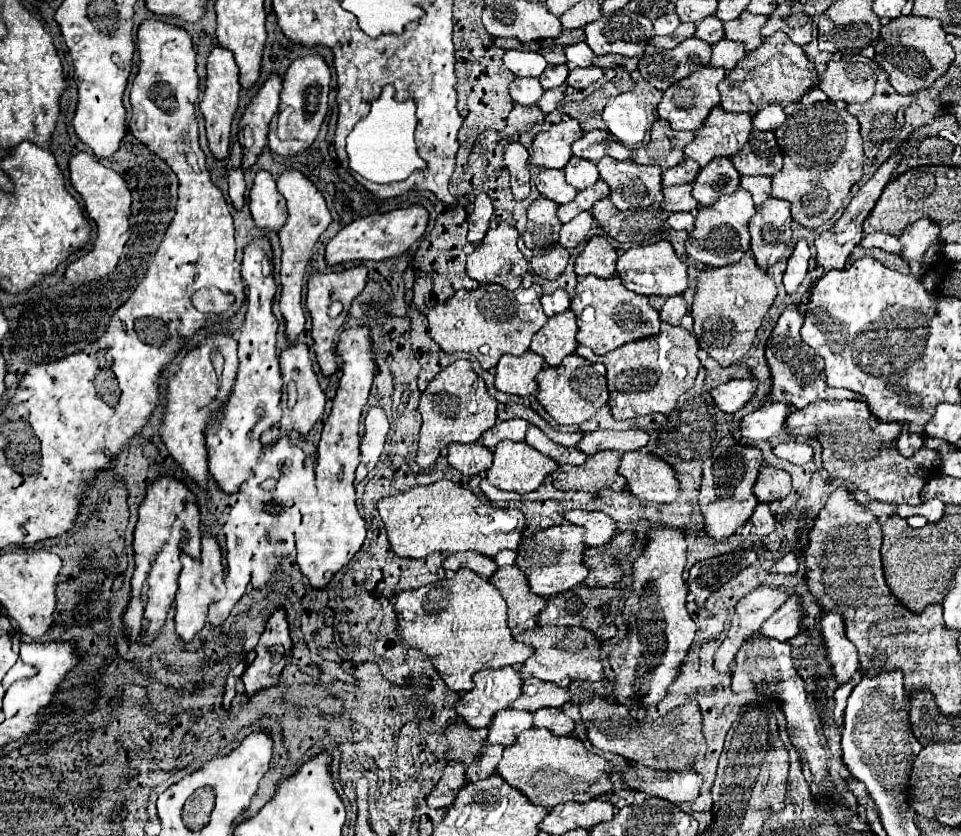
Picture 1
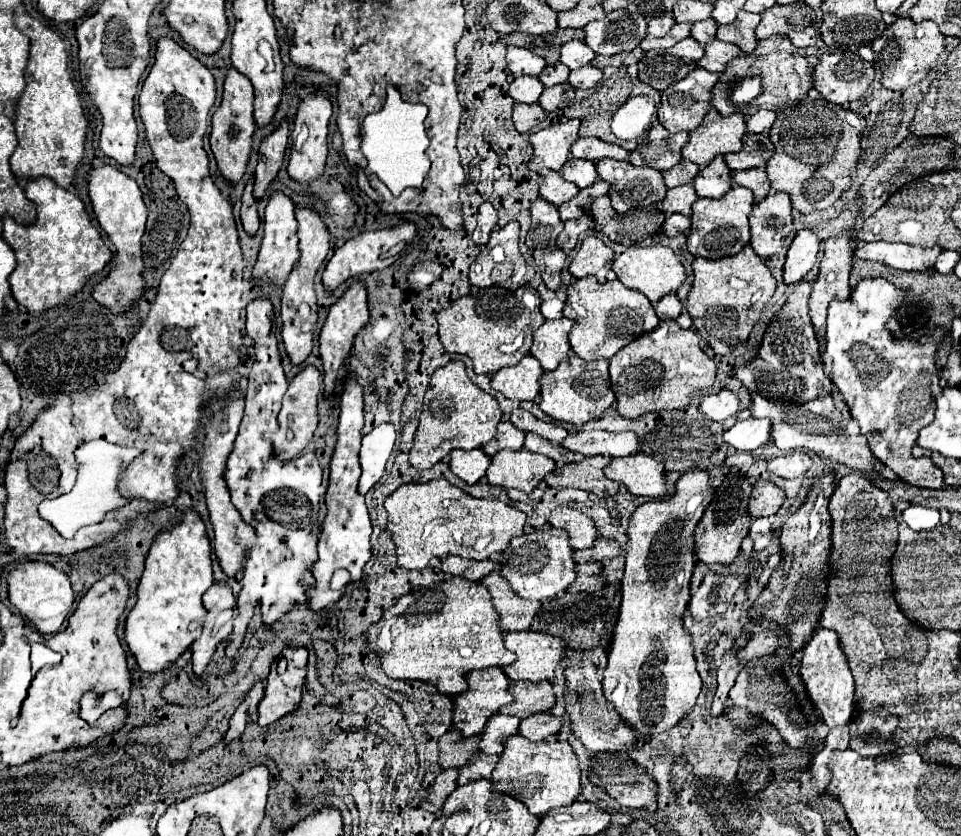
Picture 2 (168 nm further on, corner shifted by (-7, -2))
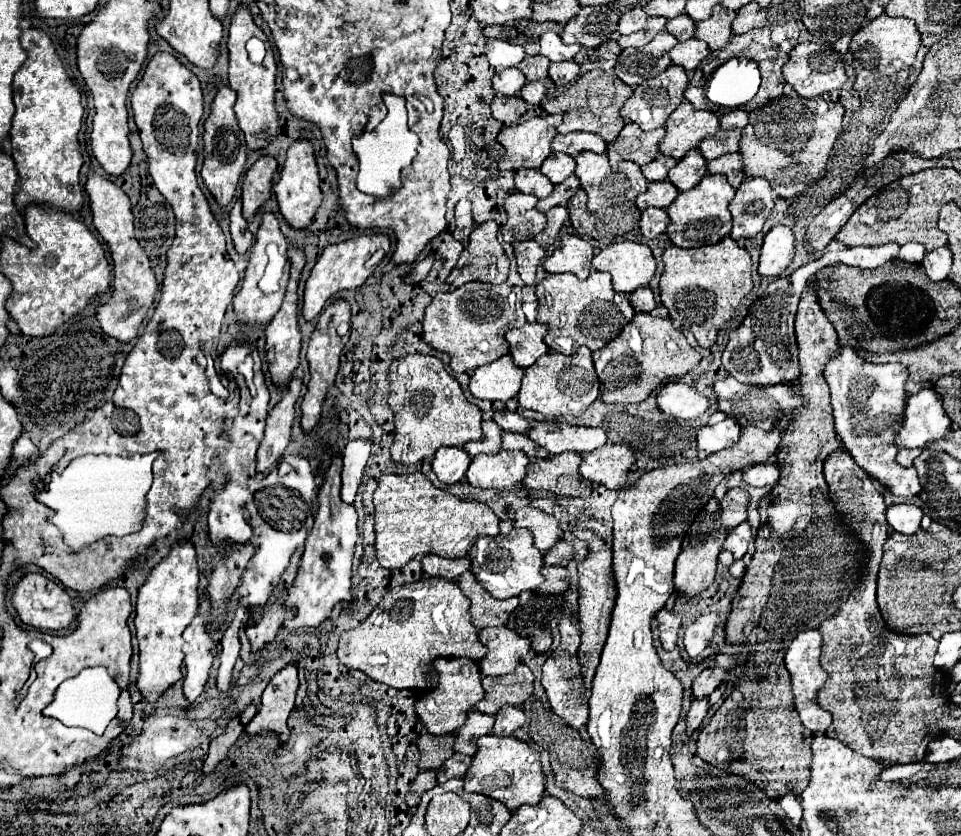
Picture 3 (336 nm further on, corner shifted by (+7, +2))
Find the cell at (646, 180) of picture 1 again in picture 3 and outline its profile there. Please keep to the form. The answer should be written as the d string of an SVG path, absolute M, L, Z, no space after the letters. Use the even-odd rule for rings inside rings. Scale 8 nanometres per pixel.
M580 153L576 157L576 177L580 179L582 189L588 193L588 209L596 211L600 207L608 207L608 205L622 205L626 201L634 201L640 193L646 191L648 187L648 179L644 177L644 173L640 171L640 167L632 161L622 161L618 163L618 169L614 171L608 163L606 155L596 155L596 153Z

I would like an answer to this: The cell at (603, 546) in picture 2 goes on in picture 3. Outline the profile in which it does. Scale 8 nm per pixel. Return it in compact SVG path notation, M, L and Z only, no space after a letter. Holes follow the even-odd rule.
M562 539L562 545L556 545L550 551L546 551L546 565L568 565L572 557L574 557L574 545Z

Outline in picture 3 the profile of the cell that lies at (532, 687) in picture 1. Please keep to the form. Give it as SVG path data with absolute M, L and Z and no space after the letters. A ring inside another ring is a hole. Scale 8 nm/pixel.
M518 665L516 671L502 677L484 677L482 687L486 697L476 703L480 713L496 715L504 705L522 707L534 693L534 675L528 665Z

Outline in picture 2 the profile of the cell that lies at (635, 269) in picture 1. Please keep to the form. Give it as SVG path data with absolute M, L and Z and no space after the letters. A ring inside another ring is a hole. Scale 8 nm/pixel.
M654 245L654 247L630 247L624 253L620 253L614 263L612 263L612 271L616 273L616 277L628 287L628 289L636 289L640 293L644 293L650 303L656 303L658 299L662 299L662 295L668 293L676 293L676 289L684 283L686 273L684 267L680 263L680 259L674 255L674 251L670 247L664 245Z

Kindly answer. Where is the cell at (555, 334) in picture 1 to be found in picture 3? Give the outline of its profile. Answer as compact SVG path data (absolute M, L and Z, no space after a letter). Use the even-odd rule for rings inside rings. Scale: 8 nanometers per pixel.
M524 323L518 329L506 331L506 339L510 343L510 355L514 363L522 369L536 363L538 357L550 351L550 347L544 343L548 327L544 323Z

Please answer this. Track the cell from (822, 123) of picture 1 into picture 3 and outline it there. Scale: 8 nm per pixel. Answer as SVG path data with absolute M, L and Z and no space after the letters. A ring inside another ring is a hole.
M796 93L780 95L764 107L750 111L750 123L742 131L740 153L746 177L762 177L782 199L802 195L808 185L826 175L830 151L840 135L844 107L822 97L804 99Z

